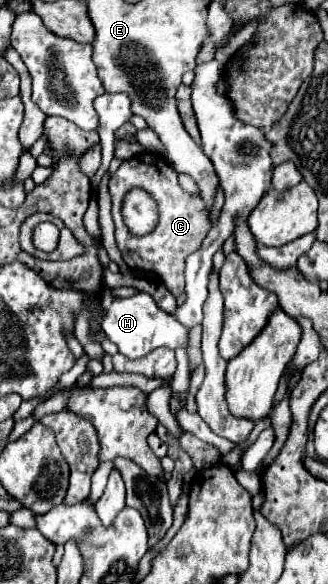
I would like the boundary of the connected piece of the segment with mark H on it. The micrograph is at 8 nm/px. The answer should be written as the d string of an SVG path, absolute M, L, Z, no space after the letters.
M142 291L126 299L114 299L112 305L104 311L102 331L118 345L118 351L128 359L140 359L158 347L176 349L188 345L186 327L180 321L176 321L174 315L158 309L154 299Z

